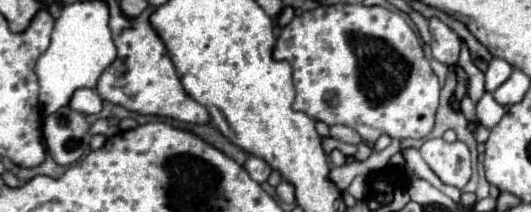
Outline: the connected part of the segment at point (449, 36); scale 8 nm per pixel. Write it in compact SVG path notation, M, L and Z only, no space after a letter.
M430 17L428 29L432 33L432 57L444 65L456 65L460 53L460 37L438 17Z

